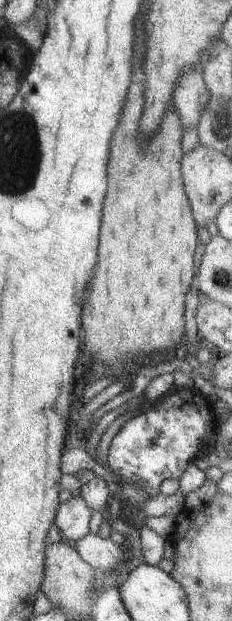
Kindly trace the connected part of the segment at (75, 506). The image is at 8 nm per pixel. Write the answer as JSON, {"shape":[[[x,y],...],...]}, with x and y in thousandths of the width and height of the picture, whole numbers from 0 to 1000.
{"shape":[[[341,794],[267,808],[233,834],[233,844],[267,862],[267,868],[319,876],[328,868],[379,860],[379,837],[401,823]]]}

